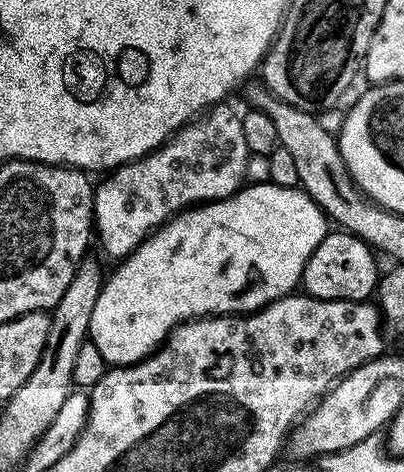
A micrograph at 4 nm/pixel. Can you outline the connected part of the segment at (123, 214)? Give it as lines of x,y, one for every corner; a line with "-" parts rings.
227,101
215,104
202,117
192,119
176,131
157,150
129,161
115,168
106,177
100,178
103,180
97,183
93,191
93,231
97,236
97,243
103,246
103,251
109,258
122,261
131,254
131,231
137,230
138,227
162,227
180,211
200,203
227,199
244,186
247,162
252,162
253,156
249,145
245,145
245,129
241,126
242,114
238,110
235,112
229,104

